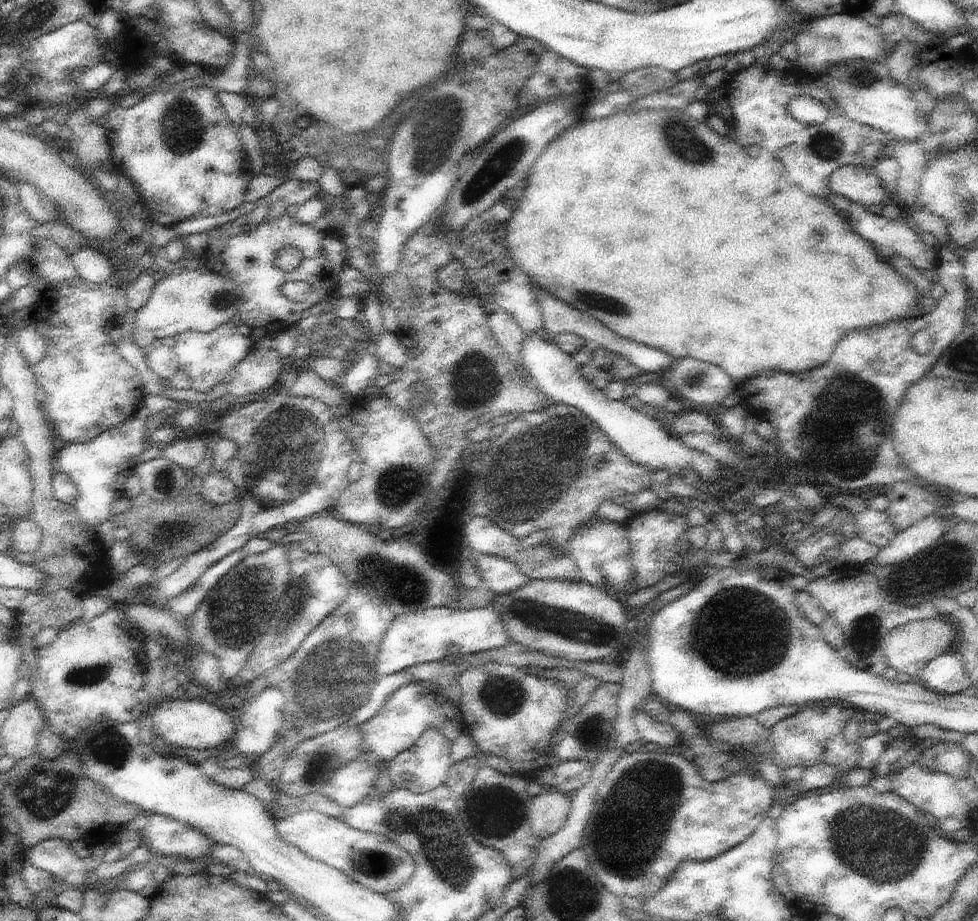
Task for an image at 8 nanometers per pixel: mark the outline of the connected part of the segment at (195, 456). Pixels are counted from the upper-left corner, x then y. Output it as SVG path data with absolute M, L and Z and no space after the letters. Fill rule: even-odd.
M176 439L171 444L163 446L162 457L170 459L172 462L179 464L189 473L196 468L208 454L206 443L202 440L192 439Z

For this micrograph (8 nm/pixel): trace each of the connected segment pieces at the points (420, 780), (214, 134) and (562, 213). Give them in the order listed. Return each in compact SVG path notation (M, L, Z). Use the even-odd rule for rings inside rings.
M428 728L414 748L400 752L390 764L388 772L394 786L405 788L413 793L426 793L447 782L449 768L452 764L452 742L446 740L443 728Z
M174 86L156 90L129 108L116 103L102 122L107 132L108 148L114 162L114 171L124 172L136 184L140 201L150 213L149 219L162 226L174 226L188 218L220 216L244 204L244 196L255 174L250 156L242 146L239 128L236 128L222 103L218 91L208 86L178 90Z
M670 108L640 112L622 110L602 118L580 119L558 138L554 138L530 168L525 179L524 194L518 202L518 208L512 211L504 236L510 262L534 286L548 290L558 300L593 316L624 338L664 351L674 360L696 358L722 366L733 378L735 387L770 368L793 375L818 368L830 360L840 340L850 332L868 330L874 326L880 328L898 318L904 320L921 315L918 310L919 294L912 282L902 278L873 245L856 234L843 213L835 210L825 199L812 194L808 196L796 182L790 180L788 170L772 152L762 150L756 162L756 158L752 158L746 148L728 138L732 134L718 135L706 124L706 119L695 120L686 110Z

